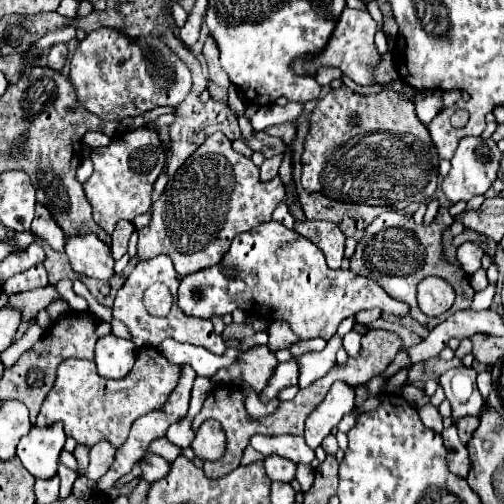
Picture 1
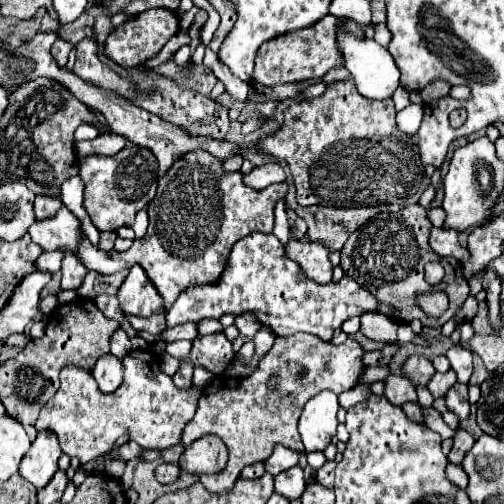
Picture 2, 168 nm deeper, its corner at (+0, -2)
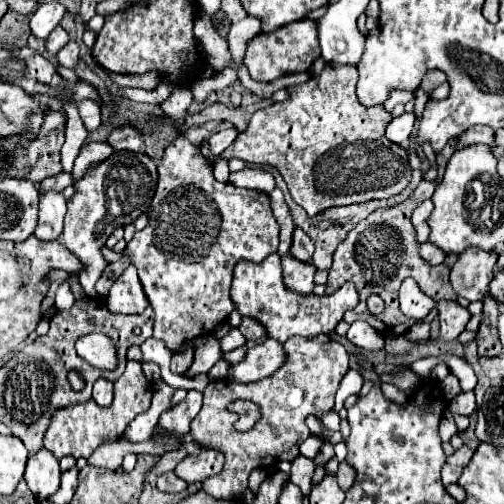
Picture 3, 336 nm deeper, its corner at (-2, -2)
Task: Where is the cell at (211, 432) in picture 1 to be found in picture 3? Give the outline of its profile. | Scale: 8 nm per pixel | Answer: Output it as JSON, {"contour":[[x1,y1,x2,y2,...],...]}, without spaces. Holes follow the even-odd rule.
{"contour":[[201,449,187,455,175,469,175,475,187,483,205,481,211,475,223,471,223,453,217,449]]}

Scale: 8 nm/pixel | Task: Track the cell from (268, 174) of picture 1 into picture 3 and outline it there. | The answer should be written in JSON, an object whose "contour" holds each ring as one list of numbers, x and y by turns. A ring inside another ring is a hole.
{"contour":[[247,167,237,173,231,173,229,183,233,183,235,187,255,189,261,193,269,193,271,189,275,189,275,179,271,177,271,173,259,171,259,169,247,169]]}

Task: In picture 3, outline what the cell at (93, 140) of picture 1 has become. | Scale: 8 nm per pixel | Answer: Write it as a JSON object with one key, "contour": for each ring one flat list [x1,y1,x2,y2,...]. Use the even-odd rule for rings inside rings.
{"contour":[[87,143,87,145,83,145,79,157,75,159,73,179,81,179,93,165,99,165,111,153,113,153,113,149,107,143]]}

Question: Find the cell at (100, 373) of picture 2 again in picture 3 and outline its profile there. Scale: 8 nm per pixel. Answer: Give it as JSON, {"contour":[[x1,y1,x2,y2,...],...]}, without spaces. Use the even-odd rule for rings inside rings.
{"contour":[[97,379,93,385,93,399,97,405,107,407,113,401,113,383,107,379]]}

